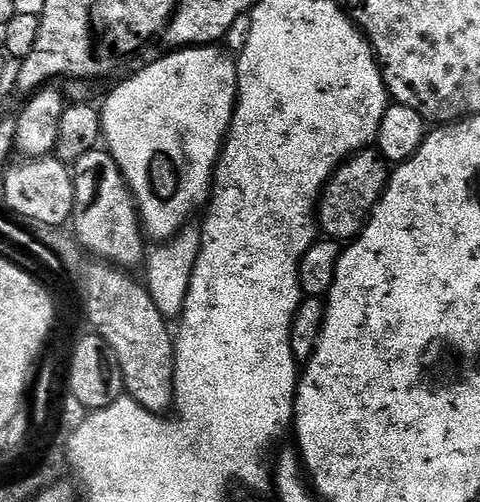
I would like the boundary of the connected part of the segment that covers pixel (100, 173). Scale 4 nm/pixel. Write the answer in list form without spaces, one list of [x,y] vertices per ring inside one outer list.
[[[106,149],[85,153],[85,157],[81,157],[73,165],[71,180],[75,194],[73,235],[79,247],[88,256],[96,255],[96,260],[120,269],[135,269],[131,267],[138,263],[140,266],[145,259],[145,232],[139,222],[139,209],[117,161],[113,161]]]

